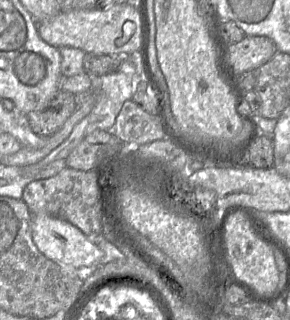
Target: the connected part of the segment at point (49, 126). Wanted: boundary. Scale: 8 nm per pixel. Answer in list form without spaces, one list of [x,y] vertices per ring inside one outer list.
[[[59,90],[55,97],[42,110],[26,114],[32,131],[42,137],[57,132],[76,109],[76,96]]]

